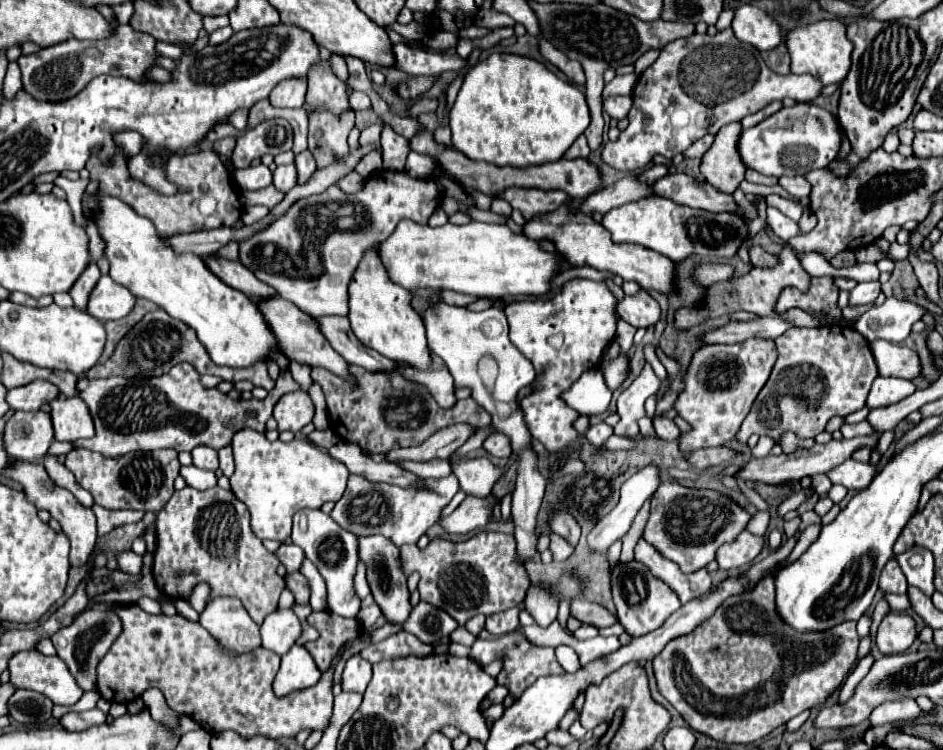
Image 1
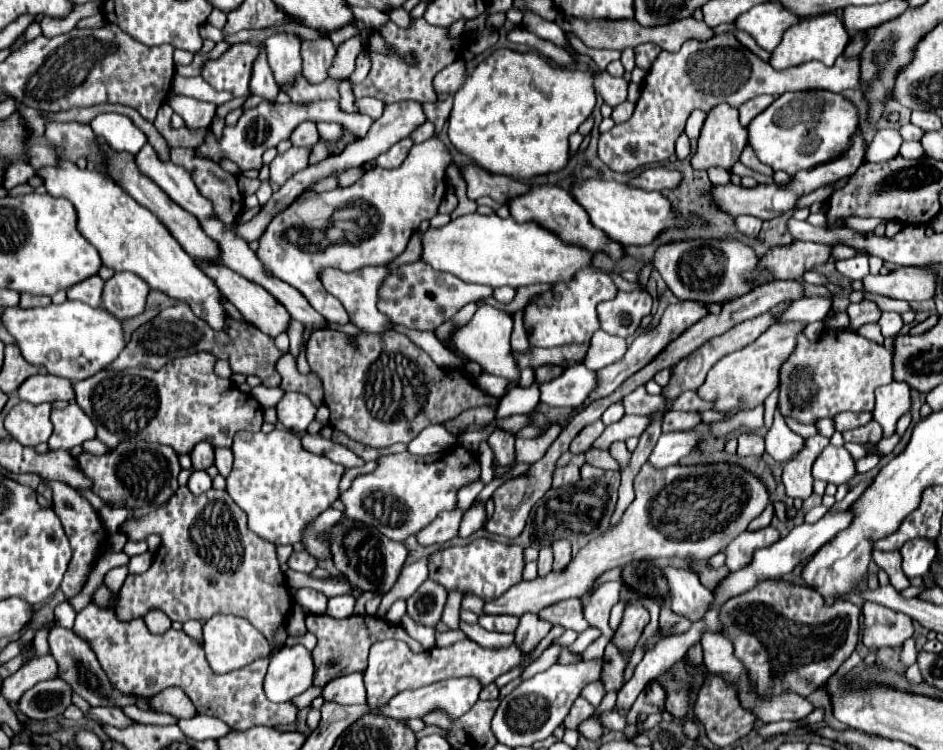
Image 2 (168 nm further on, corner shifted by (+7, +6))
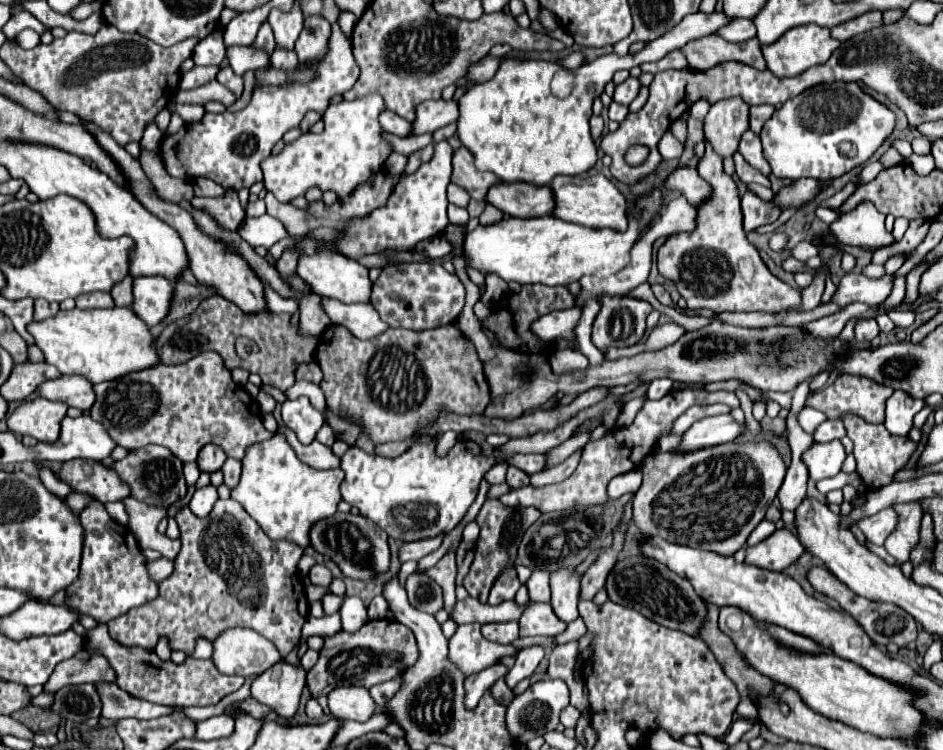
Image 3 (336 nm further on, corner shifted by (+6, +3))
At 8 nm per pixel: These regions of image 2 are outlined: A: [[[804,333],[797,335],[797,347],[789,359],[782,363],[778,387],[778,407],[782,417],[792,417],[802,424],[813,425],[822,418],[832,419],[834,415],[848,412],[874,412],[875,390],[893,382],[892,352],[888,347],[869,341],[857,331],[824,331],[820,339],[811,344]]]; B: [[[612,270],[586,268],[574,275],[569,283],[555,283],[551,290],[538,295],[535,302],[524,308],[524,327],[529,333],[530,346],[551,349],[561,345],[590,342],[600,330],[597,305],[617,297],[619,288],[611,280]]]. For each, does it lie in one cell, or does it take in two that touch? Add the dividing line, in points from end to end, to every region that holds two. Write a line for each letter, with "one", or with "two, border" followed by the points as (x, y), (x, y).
A: one
B: one

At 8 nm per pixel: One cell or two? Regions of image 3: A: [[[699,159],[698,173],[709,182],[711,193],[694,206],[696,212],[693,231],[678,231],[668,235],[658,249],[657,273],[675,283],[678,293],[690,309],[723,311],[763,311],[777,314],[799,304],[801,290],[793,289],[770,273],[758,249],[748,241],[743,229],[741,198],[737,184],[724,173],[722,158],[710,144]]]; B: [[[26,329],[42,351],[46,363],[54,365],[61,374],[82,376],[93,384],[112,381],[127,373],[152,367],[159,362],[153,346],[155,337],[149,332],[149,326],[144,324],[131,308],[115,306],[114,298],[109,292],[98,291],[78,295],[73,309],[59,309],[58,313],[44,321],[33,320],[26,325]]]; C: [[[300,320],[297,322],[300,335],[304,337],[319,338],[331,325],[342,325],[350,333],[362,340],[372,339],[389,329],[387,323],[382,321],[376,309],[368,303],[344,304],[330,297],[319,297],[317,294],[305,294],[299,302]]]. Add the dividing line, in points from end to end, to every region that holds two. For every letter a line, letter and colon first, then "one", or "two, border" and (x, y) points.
A: one
B: two, border (114, 306), (108, 308), (75, 307)
C: two, border (320, 297), (321, 308), (333, 324)

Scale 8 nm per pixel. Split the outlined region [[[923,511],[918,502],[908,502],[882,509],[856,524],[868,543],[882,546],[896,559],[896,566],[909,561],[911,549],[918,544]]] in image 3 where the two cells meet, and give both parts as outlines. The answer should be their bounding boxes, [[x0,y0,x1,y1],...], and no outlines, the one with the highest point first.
[[883,502,923,568],[856,507,898,546]]

